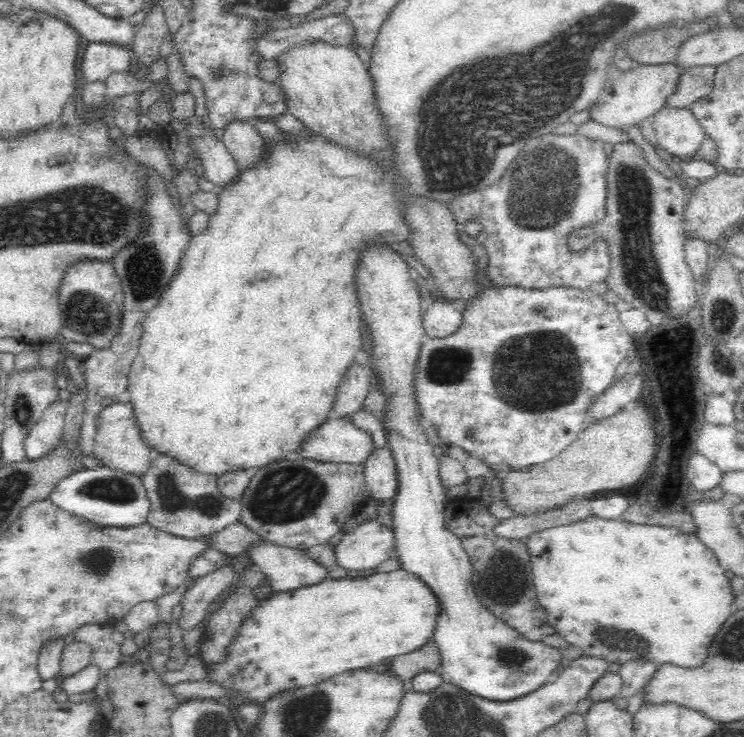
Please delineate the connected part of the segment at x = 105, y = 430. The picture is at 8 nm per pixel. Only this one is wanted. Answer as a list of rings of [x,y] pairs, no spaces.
[[[112,403],[104,407],[95,417],[96,433],[94,436],[93,455],[110,468],[130,473],[143,474],[151,465],[150,447],[144,443],[138,427],[131,416],[130,403]]]

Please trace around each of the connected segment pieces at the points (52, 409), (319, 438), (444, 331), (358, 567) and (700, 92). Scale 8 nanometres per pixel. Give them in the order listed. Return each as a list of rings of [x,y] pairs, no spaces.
[[[59,398],[45,410],[38,422],[34,422],[26,430],[26,434],[22,434],[24,459],[37,461],[59,446],[65,414],[68,409],[69,401]]]
[[[350,416],[338,417],[337,419],[328,419],[320,429],[316,430],[312,437],[305,442],[304,449],[299,456],[306,456],[317,461],[333,463],[350,463],[354,465],[363,465],[369,460],[369,456],[374,454],[374,440],[372,436],[364,430],[354,425]]]
[[[434,301],[424,312],[423,329],[432,338],[446,338],[456,334],[463,323],[463,311],[448,301]]]
[[[371,521],[356,527],[354,532],[344,532],[342,540],[335,545],[334,560],[336,566],[355,575],[376,570],[381,562],[394,557],[395,551],[395,535],[392,530],[378,521]]]
[[[716,64],[688,67],[681,74],[676,94],[672,94],[667,103],[674,104],[674,106],[691,107],[698,98],[710,94],[714,88],[714,79],[718,70],[720,70],[720,65]]]

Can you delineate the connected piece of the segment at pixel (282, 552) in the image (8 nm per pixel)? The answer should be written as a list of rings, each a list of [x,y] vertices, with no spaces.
[[[270,543],[252,548],[247,553],[251,561],[266,575],[273,593],[316,586],[329,580],[330,569],[305,556],[302,551]]]

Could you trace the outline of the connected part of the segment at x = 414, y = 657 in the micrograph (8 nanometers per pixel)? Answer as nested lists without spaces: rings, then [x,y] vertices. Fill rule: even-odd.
[[[432,640],[414,653],[394,657],[390,660],[394,671],[402,680],[412,680],[423,672],[437,672],[441,666],[441,653]]]

